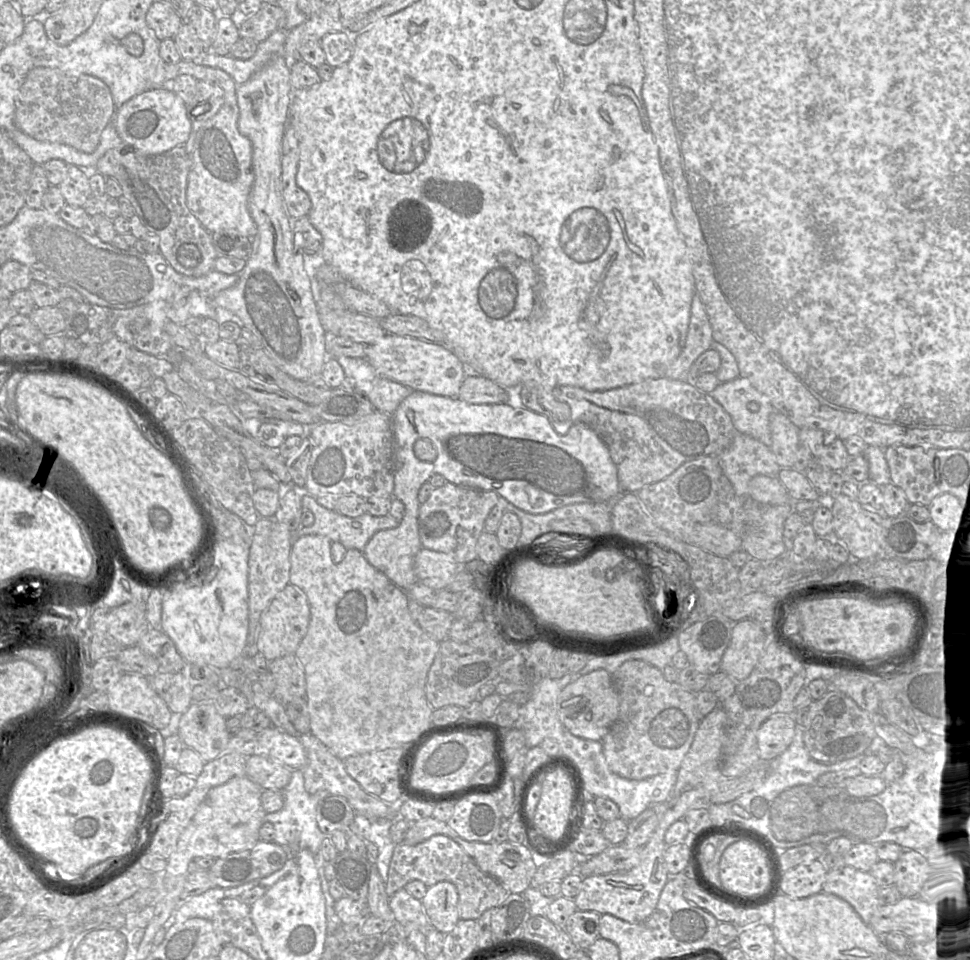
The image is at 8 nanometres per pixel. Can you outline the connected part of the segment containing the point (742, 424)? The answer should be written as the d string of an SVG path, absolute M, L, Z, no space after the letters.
M738 377L720 383L710 395L730 415L737 431L770 446L770 418L775 410L769 398L748 379Z

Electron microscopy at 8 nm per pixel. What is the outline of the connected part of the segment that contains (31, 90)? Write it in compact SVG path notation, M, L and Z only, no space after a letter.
M36 67L29 71L17 95L15 125L35 139L63 143L92 153L97 149L105 127L114 122L116 110L110 88L101 79Z

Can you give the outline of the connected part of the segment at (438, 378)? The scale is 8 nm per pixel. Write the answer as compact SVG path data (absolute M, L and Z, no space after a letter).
M386 334L375 344L367 346L364 358L377 373L383 377L411 388L414 391L422 391L444 397L458 397L460 387L470 372L452 351L442 345L426 340Z

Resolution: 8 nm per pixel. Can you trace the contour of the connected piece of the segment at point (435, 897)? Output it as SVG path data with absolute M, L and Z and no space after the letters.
M442 881L428 887L421 903L431 926L444 934L452 931L460 920L458 892L450 882Z

